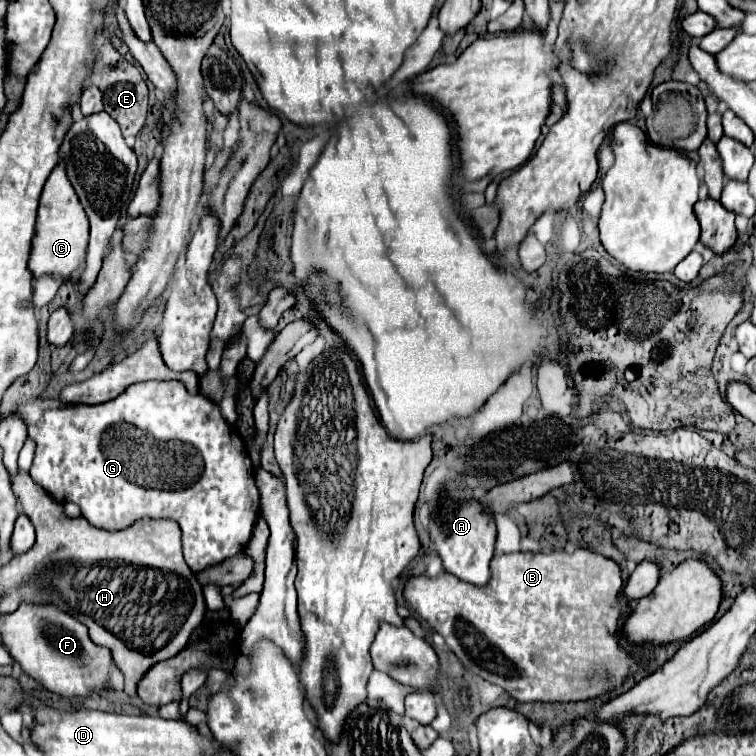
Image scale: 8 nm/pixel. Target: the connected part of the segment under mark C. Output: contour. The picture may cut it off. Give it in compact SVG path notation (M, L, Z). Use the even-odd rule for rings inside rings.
M58 162L52 170L50 178L44 184L40 206L38 206L38 220L36 220L36 236L32 240L32 256L30 256L30 270L36 278L42 274L60 274L64 280L72 278L74 270L80 266L88 244L88 218L86 212L66 176L66 164Z

